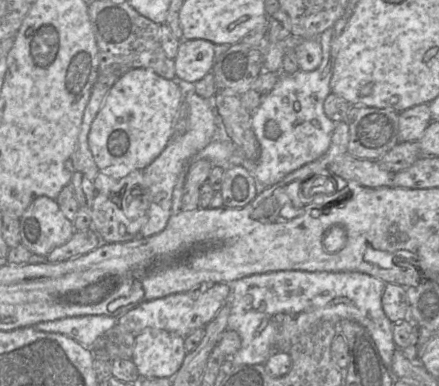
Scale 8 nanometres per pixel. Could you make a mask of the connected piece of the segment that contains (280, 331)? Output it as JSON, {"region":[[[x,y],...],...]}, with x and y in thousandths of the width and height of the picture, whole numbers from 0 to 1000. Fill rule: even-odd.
{"region":[[[645,699],[579,710],[524,736],[519,785],[524,813],[519,850],[549,873],[549,899],[528,922],[517,922],[533,946],[604,943],[610,927],[636,909],[654,909],[670,881],[733,832],[770,839],[779,826],[809,832],[831,847],[852,881],[875,946],[888,959],[902,894],[895,881],[895,837],[870,798],[870,759],[877,731],[820,705],[699,705]]]}

